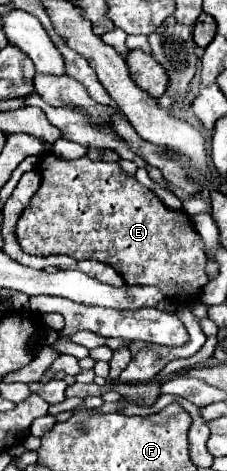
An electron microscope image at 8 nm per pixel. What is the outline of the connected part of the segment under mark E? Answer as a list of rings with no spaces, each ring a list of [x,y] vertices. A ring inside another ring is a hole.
[[[44,154],[38,172],[42,174],[42,184],[16,224],[16,240],[26,254],[66,254],[74,260],[98,260],[110,264],[122,278],[126,278],[126,284],[154,284],[162,288],[166,298],[180,296],[178,302],[188,302],[188,298],[194,302],[198,298],[210,278],[204,270],[206,256],[202,254],[202,242],[198,242],[198,234],[194,234],[188,214],[166,208],[152,190],[144,188],[136,176],[126,174],[118,162],[90,162],[86,156],[64,160],[54,154]]]

